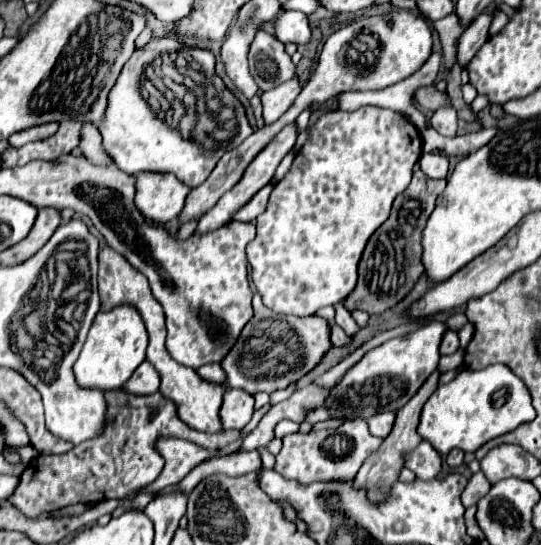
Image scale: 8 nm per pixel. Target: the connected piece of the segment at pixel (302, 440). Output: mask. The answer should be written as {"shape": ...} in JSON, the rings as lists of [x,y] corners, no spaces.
{"shape":[[[347,420],[333,430],[319,430],[309,434],[287,434],[283,438],[283,448],[277,454],[275,470],[285,480],[297,480],[299,484],[313,482],[347,482],[353,480],[361,464],[379,450],[383,440],[371,436],[365,420]]]}

